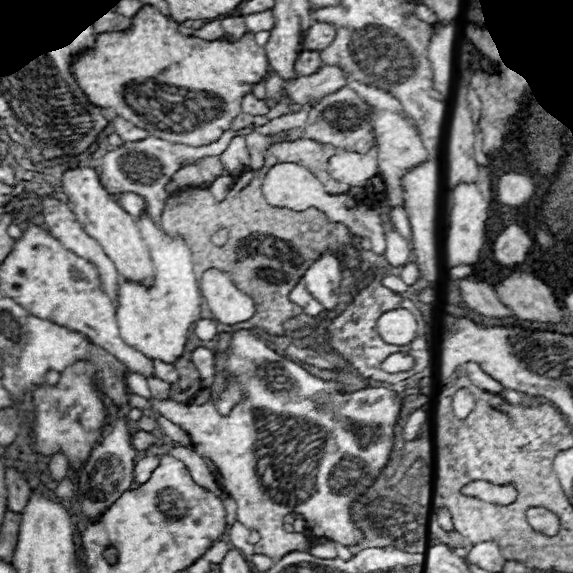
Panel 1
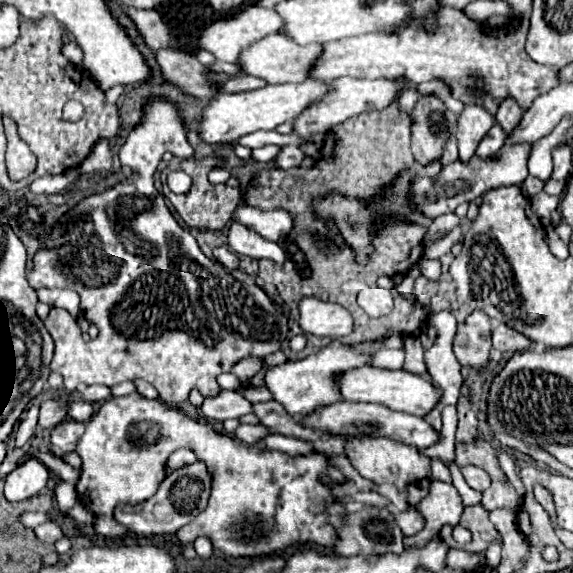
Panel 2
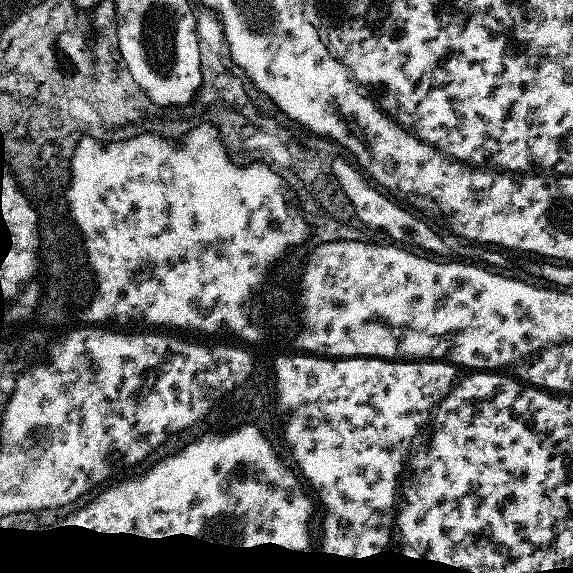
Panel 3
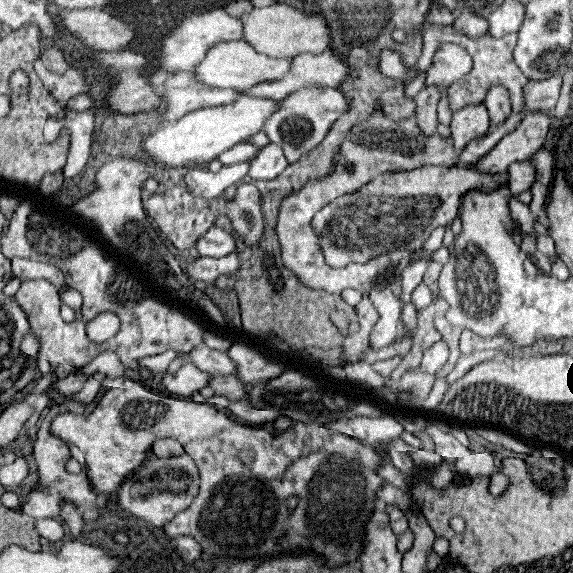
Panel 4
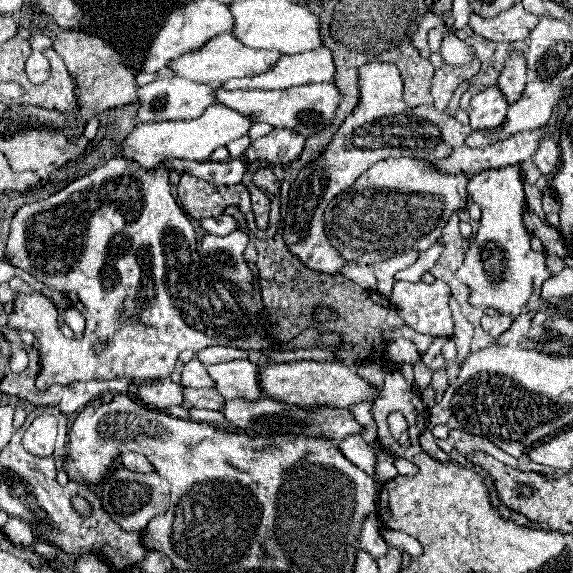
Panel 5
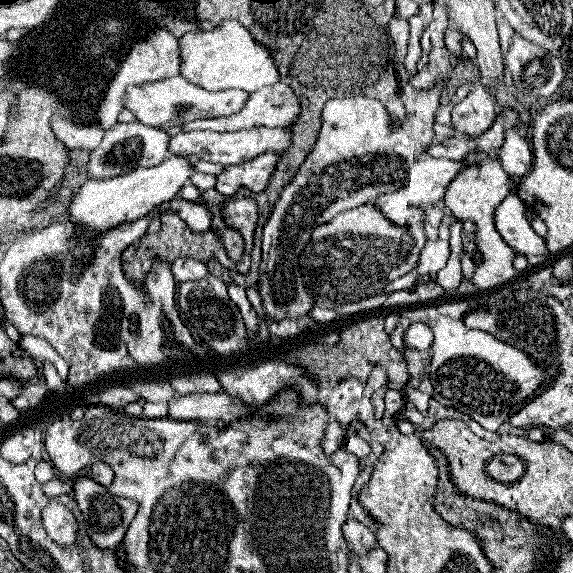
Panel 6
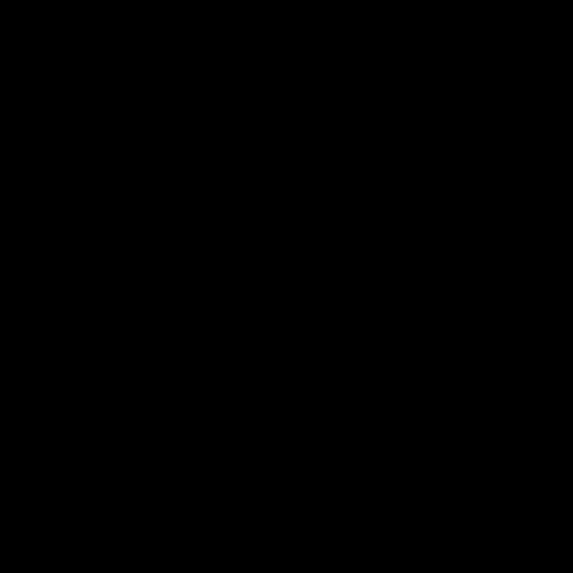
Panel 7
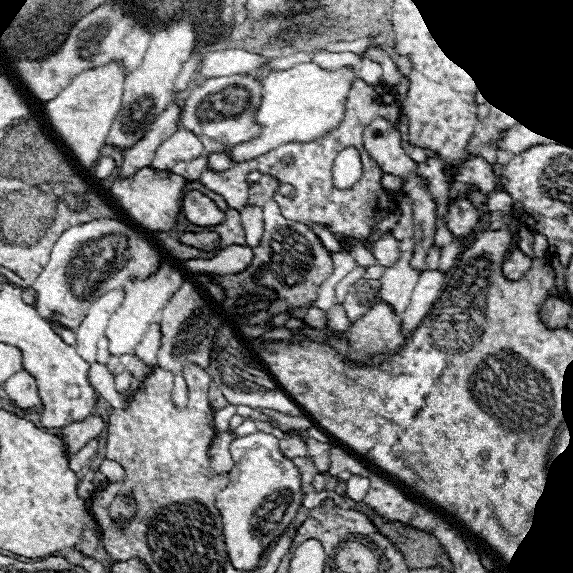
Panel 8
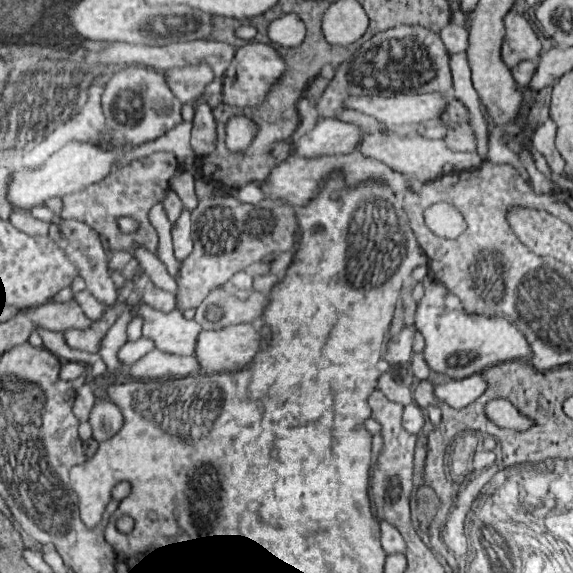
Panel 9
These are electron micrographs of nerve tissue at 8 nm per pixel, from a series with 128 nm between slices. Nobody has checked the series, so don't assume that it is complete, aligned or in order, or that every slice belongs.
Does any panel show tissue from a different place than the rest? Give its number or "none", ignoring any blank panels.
3

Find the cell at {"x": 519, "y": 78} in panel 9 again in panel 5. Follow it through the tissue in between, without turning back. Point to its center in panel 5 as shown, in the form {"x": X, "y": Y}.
{"x": 546, "y": 158}

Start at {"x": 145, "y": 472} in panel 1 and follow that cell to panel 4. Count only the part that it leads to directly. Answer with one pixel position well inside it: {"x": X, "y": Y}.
{"x": 164, "y": 448}

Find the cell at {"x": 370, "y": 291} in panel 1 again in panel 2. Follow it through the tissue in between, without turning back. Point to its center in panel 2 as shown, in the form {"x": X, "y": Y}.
{"x": 207, "y": 206}

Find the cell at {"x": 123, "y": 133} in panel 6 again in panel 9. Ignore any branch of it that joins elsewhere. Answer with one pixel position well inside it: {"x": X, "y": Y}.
{"x": 139, "y": 108}

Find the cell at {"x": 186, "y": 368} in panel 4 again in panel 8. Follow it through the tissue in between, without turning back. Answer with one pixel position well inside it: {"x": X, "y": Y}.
{"x": 462, "y": 218}

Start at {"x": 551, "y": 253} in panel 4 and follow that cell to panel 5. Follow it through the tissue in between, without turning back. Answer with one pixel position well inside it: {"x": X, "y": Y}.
{"x": 534, "y": 199}

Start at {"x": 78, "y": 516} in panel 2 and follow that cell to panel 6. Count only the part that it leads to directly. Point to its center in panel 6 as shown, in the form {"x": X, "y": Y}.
{"x": 106, "y": 519}

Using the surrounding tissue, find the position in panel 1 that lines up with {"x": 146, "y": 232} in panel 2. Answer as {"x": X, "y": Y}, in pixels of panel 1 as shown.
{"x": 357, "y": 414}

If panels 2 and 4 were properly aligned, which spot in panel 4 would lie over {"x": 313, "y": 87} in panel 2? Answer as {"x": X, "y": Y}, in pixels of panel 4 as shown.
{"x": 302, "y": 97}

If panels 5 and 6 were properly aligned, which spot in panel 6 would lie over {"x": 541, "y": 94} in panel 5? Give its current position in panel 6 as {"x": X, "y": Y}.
{"x": 524, "y": 105}

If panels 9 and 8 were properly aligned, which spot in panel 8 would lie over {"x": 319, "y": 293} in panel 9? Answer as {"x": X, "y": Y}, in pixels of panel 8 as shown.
{"x": 293, "y": 360}

